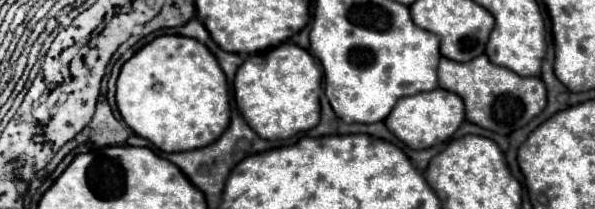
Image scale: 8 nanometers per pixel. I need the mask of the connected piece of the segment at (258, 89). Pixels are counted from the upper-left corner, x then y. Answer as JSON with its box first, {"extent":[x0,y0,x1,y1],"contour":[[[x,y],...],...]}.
{"extent":[234,43,322,141],"contour":[[[282,43],[264,53],[250,55],[234,79],[234,99],[246,123],[268,141],[290,139],[318,125],[322,73],[316,59],[294,43]]]}

